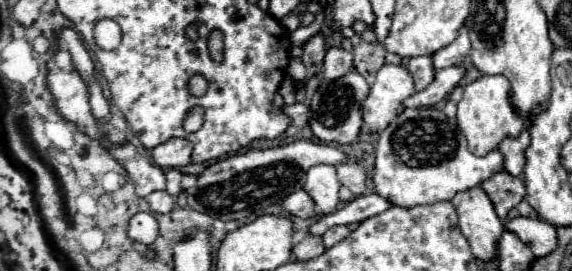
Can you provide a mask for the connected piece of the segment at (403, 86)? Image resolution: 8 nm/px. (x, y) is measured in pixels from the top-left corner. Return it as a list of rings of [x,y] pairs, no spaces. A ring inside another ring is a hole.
[[[384,65],[362,103],[364,131],[370,135],[380,133],[398,115],[402,101],[414,93],[412,73],[404,65]]]

